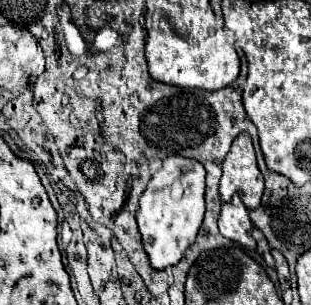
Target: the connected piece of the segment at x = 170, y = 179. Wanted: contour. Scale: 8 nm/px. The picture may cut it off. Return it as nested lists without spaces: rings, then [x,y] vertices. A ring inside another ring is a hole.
[[[171,155],[163,167],[151,177],[145,193],[139,199],[137,223],[143,237],[143,247],[155,269],[165,269],[183,259],[189,245],[195,241],[205,215],[205,167],[197,159]]]

